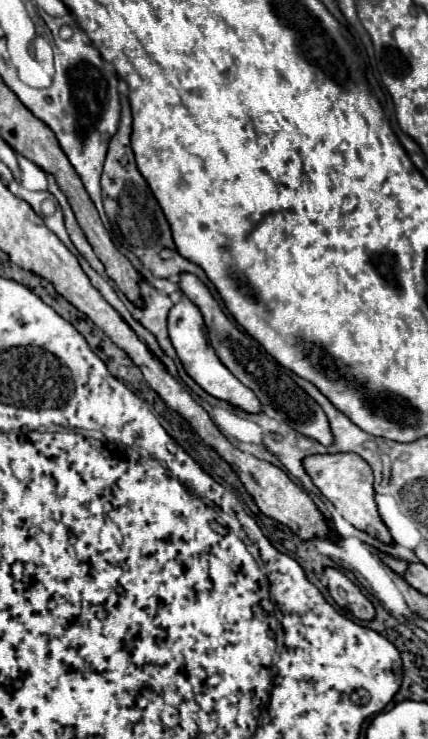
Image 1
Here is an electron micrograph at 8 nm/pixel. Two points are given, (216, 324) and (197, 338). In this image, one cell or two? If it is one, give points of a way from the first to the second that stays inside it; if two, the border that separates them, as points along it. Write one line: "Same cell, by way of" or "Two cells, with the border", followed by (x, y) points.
Two cells, with the border (183, 296), (187, 296), (191, 303), (199, 308), (200, 314), (203, 315), (204, 326), (208, 335), (208, 344), (211, 344), (220, 362), (236, 378)

